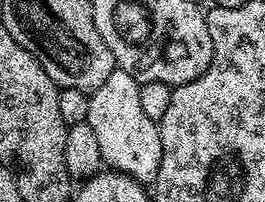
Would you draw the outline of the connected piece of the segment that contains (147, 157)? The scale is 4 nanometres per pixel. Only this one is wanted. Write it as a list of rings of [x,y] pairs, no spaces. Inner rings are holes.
[[[116,69],[108,73],[108,81],[90,95],[85,123],[92,125],[92,133],[96,133],[96,141],[100,144],[100,157],[109,170],[132,177],[143,185],[153,184],[160,169],[162,142],[158,124],[144,114],[140,105],[140,85],[130,72]]]

